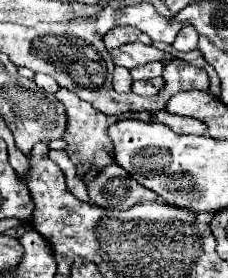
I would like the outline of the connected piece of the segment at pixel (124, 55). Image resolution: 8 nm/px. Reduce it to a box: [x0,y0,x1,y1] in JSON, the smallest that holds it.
[113,43,175,69]

